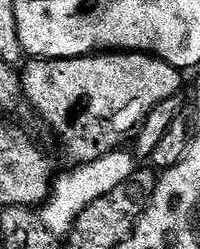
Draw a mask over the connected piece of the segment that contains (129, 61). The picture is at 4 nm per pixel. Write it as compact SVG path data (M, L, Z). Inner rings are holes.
M96 53L76 59L32 58L21 67L23 92L31 103L31 111L55 130L75 165L97 161L111 151L120 150L123 138L130 136L154 107L180 94L183 75L180 68L146 53Z

